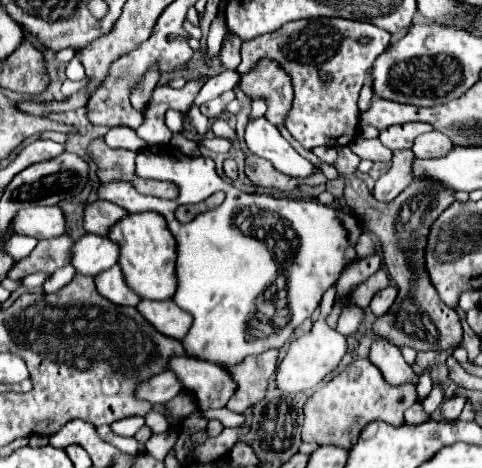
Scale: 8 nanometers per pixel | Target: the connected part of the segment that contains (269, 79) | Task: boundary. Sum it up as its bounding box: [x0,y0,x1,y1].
[240,58,292,126]

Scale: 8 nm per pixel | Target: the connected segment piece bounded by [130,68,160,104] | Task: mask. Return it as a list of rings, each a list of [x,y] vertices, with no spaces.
[[[150,68],[146,72],[146,76],[142,78],[142,82],[132,90],[132,104],[148,104],[150,102],[150,92],[154,90],[156,82],[158,82],[160,74],[158,74],[158,68]]]

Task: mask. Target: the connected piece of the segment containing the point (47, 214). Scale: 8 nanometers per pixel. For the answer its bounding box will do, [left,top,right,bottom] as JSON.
[12,206,66,240]

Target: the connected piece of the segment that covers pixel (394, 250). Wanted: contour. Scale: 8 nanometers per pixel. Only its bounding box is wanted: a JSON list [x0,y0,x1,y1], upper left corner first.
[334,148,462,350]

